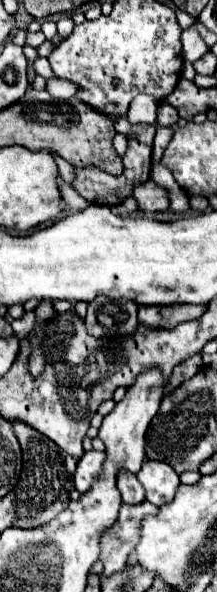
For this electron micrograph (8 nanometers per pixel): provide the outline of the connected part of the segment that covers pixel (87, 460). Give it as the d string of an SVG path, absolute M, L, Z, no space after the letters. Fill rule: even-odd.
M88 451L80 457L78 469L74 473L74 485L78 493L86 493L92 487L92 481L100 473L102 463L104 463L104 453L100 451Z

